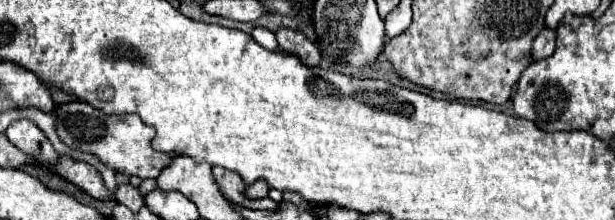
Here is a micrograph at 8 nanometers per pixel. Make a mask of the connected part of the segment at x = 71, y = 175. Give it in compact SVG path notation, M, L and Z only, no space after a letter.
M61 156L59 158L59 176L63 176L69 182L73 182L75 186L79 186L81 190L85 190L93 198L99 198L99 200L113 198L113 194L109 194L105 190L103 180L99 178L99 172L93 166L85 164L85 162Z

